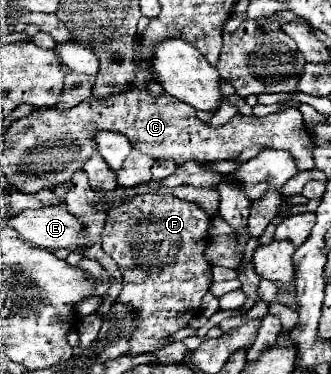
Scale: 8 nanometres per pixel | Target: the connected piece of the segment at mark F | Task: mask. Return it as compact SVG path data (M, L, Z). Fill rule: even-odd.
M158 193L138 195L130 203L108 211L108 219L102 231L102 249L120 265L124 273L124 289L118 297L118 303L134 307L140 315L138 329L130 339L130 355L140 355L150 351L152 347L165 345L164 340L168 340L169 336L180 327L186 327L188 321L194 319L194 315L200 311L202 297L208 293L212 283L212 271L210 271L212 267L204 259L208 225L210 217L204 209L200 209L196 203L180 201L174 195L158 195Z

